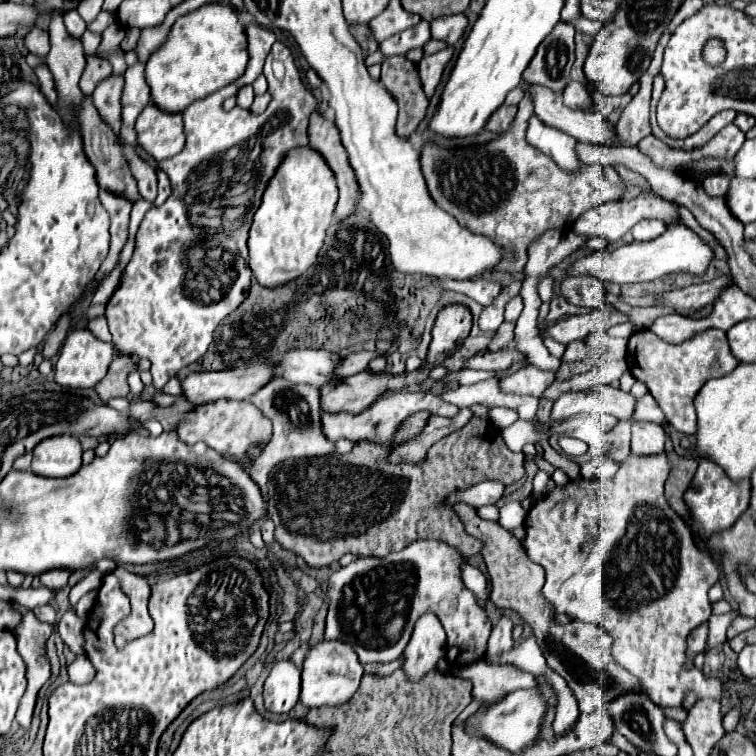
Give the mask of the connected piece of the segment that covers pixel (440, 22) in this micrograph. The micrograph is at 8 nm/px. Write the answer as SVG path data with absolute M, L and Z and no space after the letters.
M453 14L453 16L447 16L447 18L437 18L431 24L431 36L435 40L443 40L447 44L455 44L465 34L467 24L469 22L467 22L465 14Z

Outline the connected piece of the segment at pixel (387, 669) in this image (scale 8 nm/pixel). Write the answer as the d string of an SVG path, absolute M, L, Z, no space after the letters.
M403 656L397 658L395 662L391 662L391 664L367 664L367 666L365 666L365 674L389 676L389 674L393 674L397 668L401 668L401 664L403 664Z

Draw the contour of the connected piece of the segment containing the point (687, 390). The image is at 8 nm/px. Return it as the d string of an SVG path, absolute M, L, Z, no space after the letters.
M637 330L629 338L627 364L629 364L629 372L637 380L647 384L651 396L665 412L667 422L683 434L695 434L697 414L695 414L693 398L707 380L729 374L733 368L737 368L739 362L731 354L727 334L723 330L707 330L699 334L699 338L693 338L683 346L667 346L667 342L655 338L651 330Z

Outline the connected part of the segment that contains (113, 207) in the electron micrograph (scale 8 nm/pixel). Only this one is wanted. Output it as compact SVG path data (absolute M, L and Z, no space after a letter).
M107 190L99 192L99 200L103 204L103 208L110 215L110 248L105 258L105 262L101 264L99 272L95 274L95 280L91 286L97 286L119 262L119 252L124 247L128 239L128 226L130 222L130 213L132 204L121 196L115 196Z

